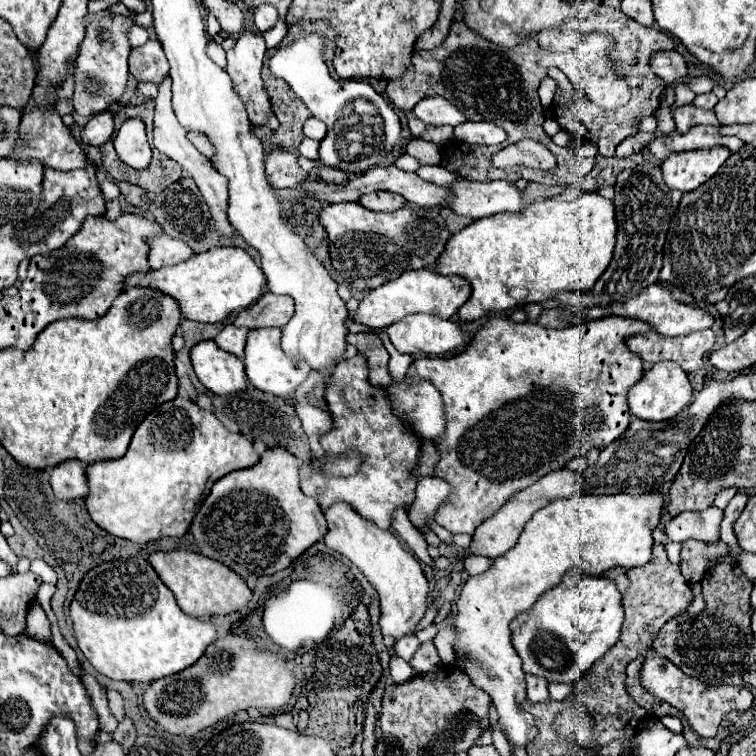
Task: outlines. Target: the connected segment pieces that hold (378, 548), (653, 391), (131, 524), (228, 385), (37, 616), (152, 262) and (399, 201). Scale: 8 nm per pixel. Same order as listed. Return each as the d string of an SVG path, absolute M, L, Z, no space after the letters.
M336 503L336 507L330 507L324 511L328 533L324 535L324 543L348 557L376 587L380 595L380 627L384 635L392 635L394 639L414 633L414 627L422 619L426 611L426 595L428 595L428 581L422 573L422 567L418 559L408 553L394 533L378 529L374 523L368 523L366 519L360 519L346 503Z
M672 361L656 363L652 369L648 369L642 379L628 391L628 405L634 417L646 419L646 421L666 421L670 417L676 417L688 403L692 401L692 387L686 377L686 373Z
M176 397L154 409L138 425L138 429L132 435L130 447L122 459L98 461L86 467L86 511L90 519L106 533L132 543L148 543L162 537L182 537L188 531L194 515L198 513L200 503L210 493L212 485L232 471L256 465L258 459L260 457L252 449L250 439L246 439L240 433L228 431L212 411L200 409L190 399Z
M214 341L196 343L190 349L190 361L200 383L216 395L236 393L246 387L244 363L222 351Z
M32 601L32 605L28 607L28 613L26 613L26 629L24 633L40 643L46 643L46 645L52 645L52 633L50 633L50 621L44 613L44 609L40 607L38 601Z
M156 235L148 237L148 265L152 271L164 265L176 265L188 257L192 257L192 249L178 239L172 239L168 235Z
M376 191L376 193L368 193L360 197L360 205L372 211L392 211L392 209L404 207L404 203L406 203L404 197L396 193L388 193L388 191Z

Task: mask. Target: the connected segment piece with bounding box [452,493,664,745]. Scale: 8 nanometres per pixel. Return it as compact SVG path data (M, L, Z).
M648 493L648 495L576 495L570 499L556 499L548 507L536 511L532 519L526 523L524 531L520 533L520 539L512 551L504 553L502 557L492 559L492 565L486 573L470 577L456 601L456 617L452 627L458 633L454 653L456 653L456 667L466 673L474 687L480 687L484 693L490 695L494 705L498 707L502 721L500 727L510 743L530 743L538 731L536 723L532 721L532 715L524 713L520 709L520 703L526 699L526 687L524 687L524 671L522 661L518 653L512 647L510 641L510 621L520 611L528 611L536 603L536 597L540 597L544 591L552 589L560 583L562 575L570 569L582 569L588 575L602 575L604 571L612 567L638 567L646 565L652 555L652 529L660 527L660 513L664 507L664 497L660 493Z

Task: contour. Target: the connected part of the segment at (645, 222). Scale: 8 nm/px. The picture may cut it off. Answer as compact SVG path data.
M642 161L632 169L624 169L616 179L614 191L618 221L618 243L614 249L614 259L588 293L584 295L576 291L556 293L554 299L562 305L568 303L578 307L608 307L612 303L622 303L624 299L638 295L644 287L656 283L658 279L658 271L662 267L662 245L666 239L670 217L680 203L682 191L666 187L666 183L662 181L660 165L654 161Z

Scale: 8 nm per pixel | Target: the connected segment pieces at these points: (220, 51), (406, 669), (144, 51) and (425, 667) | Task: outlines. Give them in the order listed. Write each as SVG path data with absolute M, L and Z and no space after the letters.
M209 41L207 46L207 55L214 61L218 66L225 68L227 65L226 51L214 41Z
M399 656L390 657L390 677L395 683L403 683L414 677L413 669Z
M150 39L144 45L132 49L128 63L130 63L130 73L138 81L160 83L164 75L168 75L168 61L160 47L160 41L156 39Z
M426 641L418 647L414 659L412 659L412 667L418 671L418 673L428 673L428 671L436 671L438 667L442 665L440 657L438 657L438 651L434 647L434 641Z

